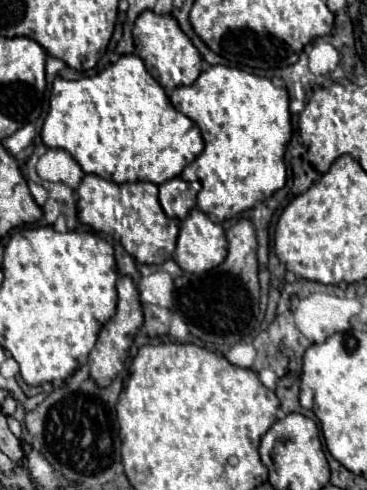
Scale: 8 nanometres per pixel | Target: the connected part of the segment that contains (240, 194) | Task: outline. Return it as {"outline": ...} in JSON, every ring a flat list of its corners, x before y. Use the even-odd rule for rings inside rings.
{"outline":[[214,65,188,87,176,87,170,95,172,105,196,121,204,137,204,151,196,157,194,163,186,165,184,171,196,171,196,177,202,185,198,193,198,207,202,213,214,221,226,221,242,211,252,209,258,201,266,201,272,193,284,187,286,183,286,165,284,151,290,141,290,111,288,111,288,91,276,87,270,79,246,73,238,67]]}

